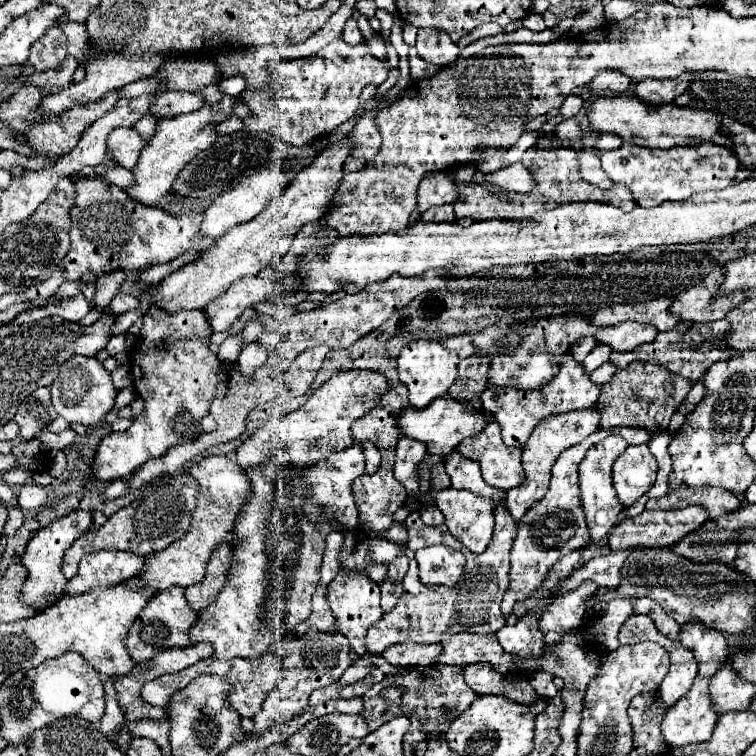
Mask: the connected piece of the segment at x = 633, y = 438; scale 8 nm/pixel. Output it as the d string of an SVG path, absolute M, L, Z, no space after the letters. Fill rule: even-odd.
M618 427L620 437L628 441L628 445L642 445L650 441L650 435L644 429L632 429L632 427Z

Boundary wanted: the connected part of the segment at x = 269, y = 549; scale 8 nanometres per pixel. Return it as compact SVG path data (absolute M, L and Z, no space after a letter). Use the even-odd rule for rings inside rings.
M354 441L352 447L322 463L314 463L304 475L282 475L278 467L282 463L266 463L248 471L254 497L236 519L238 545L234 547L228 587L210 607L198 613L196 625L190 629L190 641L210 643L214 647L212 657L220 661L260 657L276 645L278 633L286 633L286 641L296 639L294 627L310 617L310 599L320 583L326 535L336 524L350 530L359 528L352 481L364 473L362 441ZM304 497L326 503L322 525L308 525L302 511Z

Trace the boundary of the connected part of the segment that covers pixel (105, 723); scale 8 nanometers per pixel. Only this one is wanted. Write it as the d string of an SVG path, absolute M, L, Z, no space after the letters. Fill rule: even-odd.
M108 679L104 683L104 691L106 691L106 713L102 715L100 729L110 737L112 731L118 731L118 727L122 725L122 711L120 711L118 701L116 701L116 691L112 685L112 679Z

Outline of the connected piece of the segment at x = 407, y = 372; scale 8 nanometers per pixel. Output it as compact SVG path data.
M418 339L418 341L406 345L400 351L396 363L398 363L398 367L396 367L398 377L402 383L406 383L408 393L410 393L410 403L416 409L424 409L436 397L448 395L450 385L458 377L458 355L454 351L446 349L442 343L430 341L430 339Z

